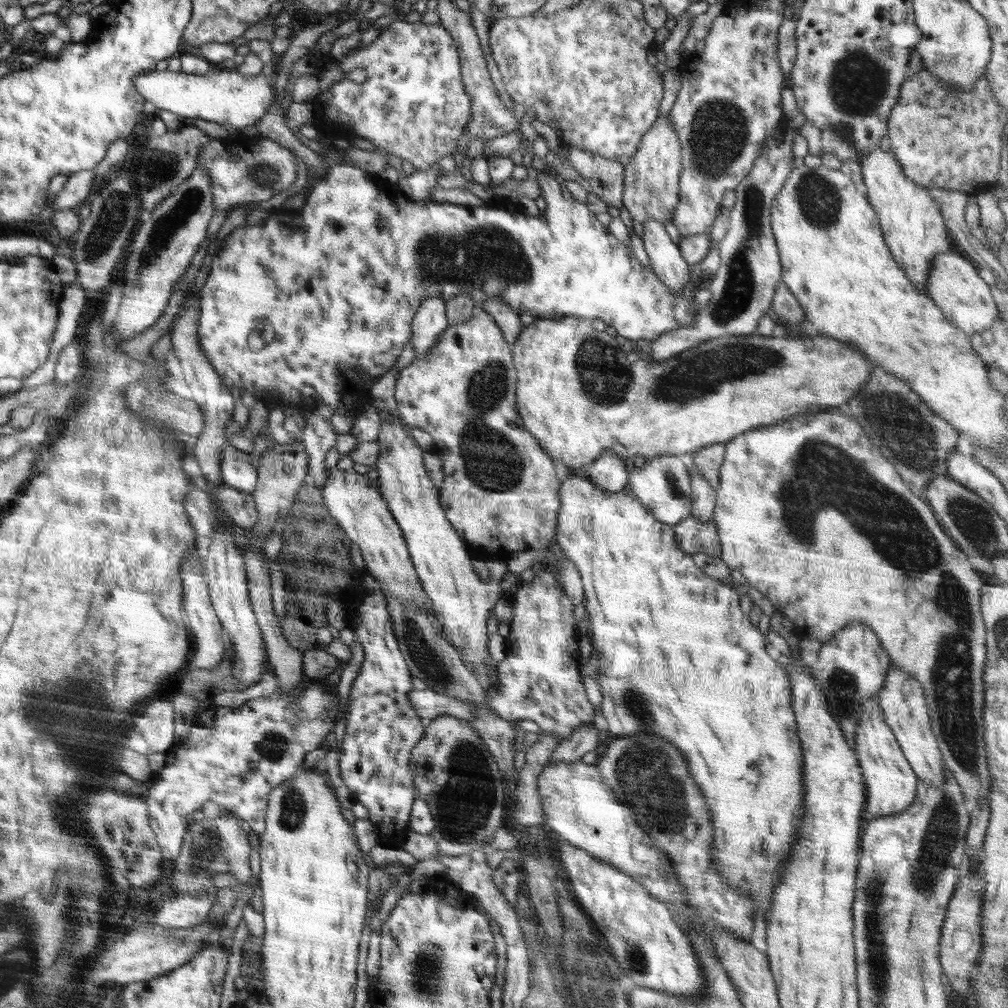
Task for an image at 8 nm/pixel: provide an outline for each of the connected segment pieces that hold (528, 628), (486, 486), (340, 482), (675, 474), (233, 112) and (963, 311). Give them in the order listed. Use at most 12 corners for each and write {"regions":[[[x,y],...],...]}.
{"regions":[[[552,570],[521,583],[498,684],[503,719],[558,743],[594,722],[574,604]],[[491,314],[401,370],[470,554],[546,549],[561,481]],[[325,471],[323,502],[382,589],[428,611],[402,529],[367,475]],[[654,456],[627,476],[656,520],[692,515],[690,471],[680,456]],[[154,70],[134,85],[187,122],[252,126],[275,74]],[[957,249],[932,260],[926,290],[968,336],[1000,313],[978,266]]]}

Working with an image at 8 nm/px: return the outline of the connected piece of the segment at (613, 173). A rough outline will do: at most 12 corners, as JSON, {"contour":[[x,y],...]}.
{"contour":[[580,147],[567,162],[607,206],[623,202],[624,166]]}

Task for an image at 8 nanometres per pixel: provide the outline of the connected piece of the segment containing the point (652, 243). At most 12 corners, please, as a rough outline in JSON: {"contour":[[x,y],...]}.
{"contour":[[644,220],[642,240],[653,273],[679,294],[692,266],[663,224]]}

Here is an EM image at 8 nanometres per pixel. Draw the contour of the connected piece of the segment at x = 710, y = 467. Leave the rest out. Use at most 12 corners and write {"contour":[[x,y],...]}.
{"contour":[[724,443],[700,448],[689,460],[716,491]]}

